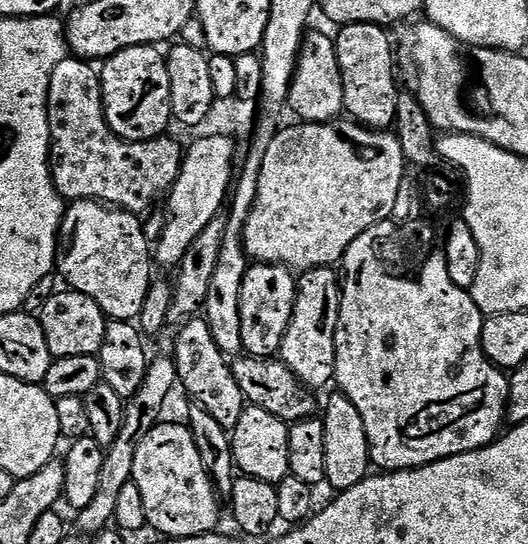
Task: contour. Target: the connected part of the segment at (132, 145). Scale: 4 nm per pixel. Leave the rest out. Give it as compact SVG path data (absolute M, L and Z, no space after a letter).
M69 58L58 62L58 66L54 66L54 74L50 74L48 87L48 122L52 139L50 153L52 181L57 194L65 201L94 200L126 212L144 214L153 207L151 204L160 195L163 197L171 192L172 185L179 176L182 148L181 146L179 148L174 141L161 138L130 142L118 138L118 134L110 130L104 117L100 74L87 60Z

